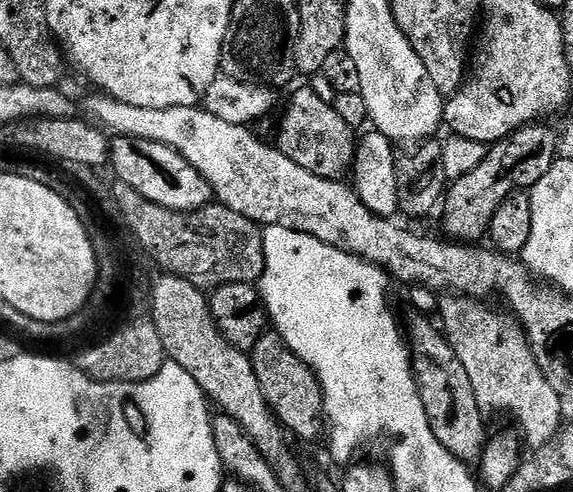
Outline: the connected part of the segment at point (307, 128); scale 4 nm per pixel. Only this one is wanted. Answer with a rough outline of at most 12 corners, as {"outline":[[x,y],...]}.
{"outline":[[297,90],[278,149],[330,181],[353,167],[356,132],[334,104]]}

